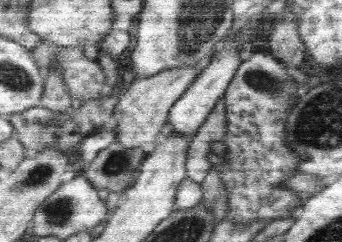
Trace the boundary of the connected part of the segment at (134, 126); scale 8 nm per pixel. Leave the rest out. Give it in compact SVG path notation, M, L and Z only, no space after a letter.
M206 61L201 65L166 69L153 77L136 78L126 93L115 103L117 138L124 149L152 145L157 134L168 122L170 107L187 91L196 78L201 76Z

